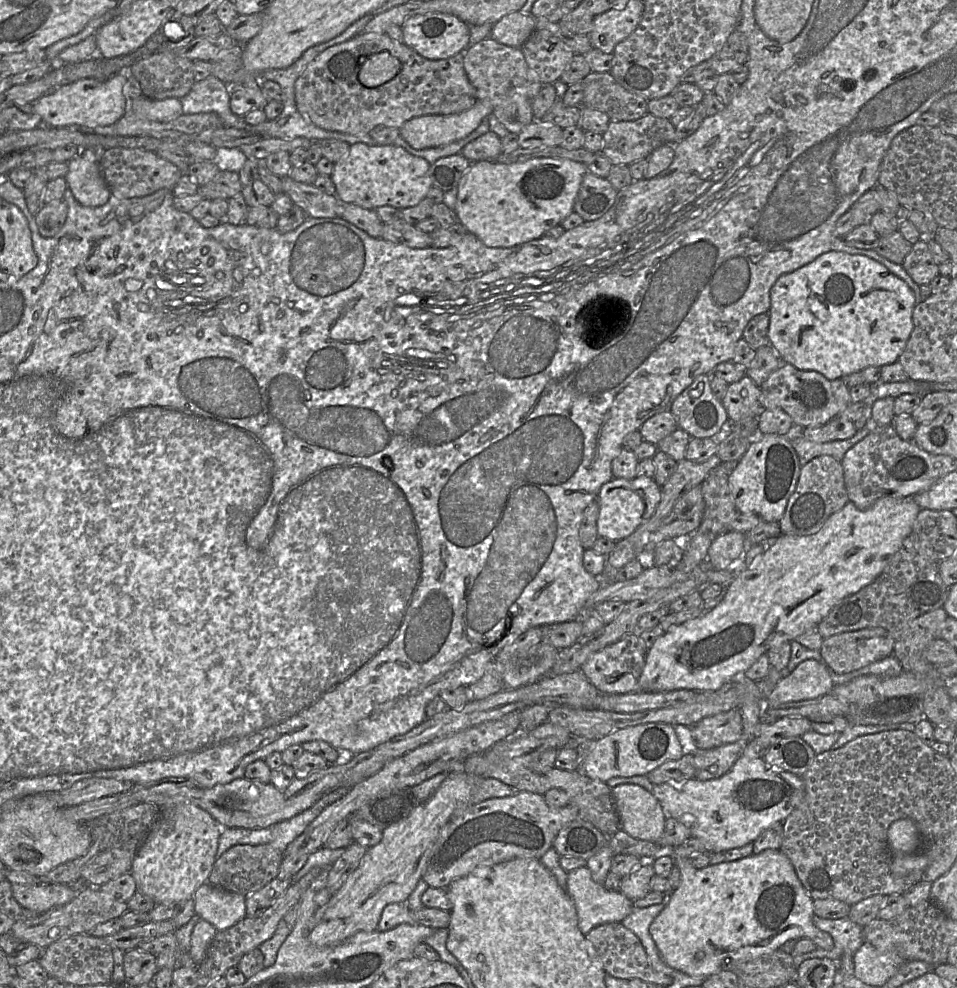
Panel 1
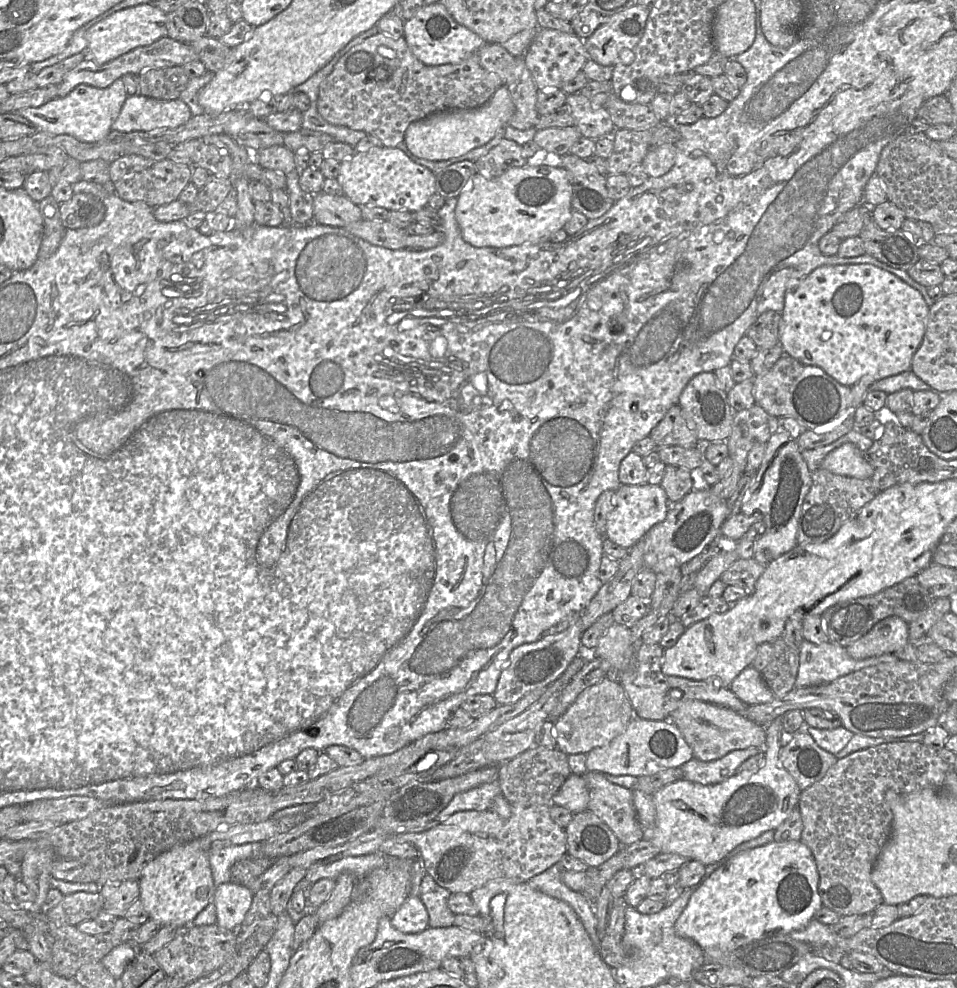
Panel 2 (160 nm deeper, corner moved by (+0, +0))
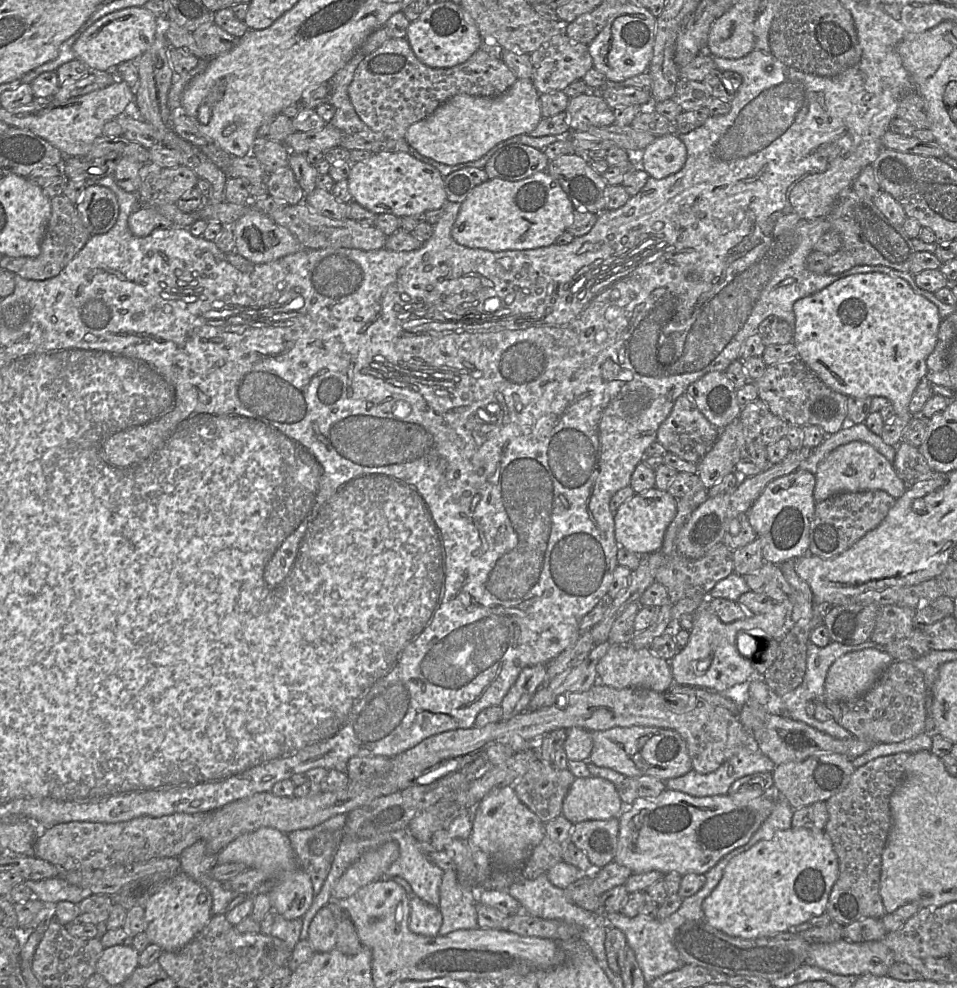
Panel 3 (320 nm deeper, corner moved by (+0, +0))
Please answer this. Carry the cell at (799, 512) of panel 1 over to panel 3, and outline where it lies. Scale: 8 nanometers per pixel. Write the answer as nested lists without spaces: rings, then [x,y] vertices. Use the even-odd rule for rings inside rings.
[[[882,490],[843,492],[816,502],[809,528],[809,553],[822,559],[834,558],[850,549],[877,528],[894,507],[897,499]]]

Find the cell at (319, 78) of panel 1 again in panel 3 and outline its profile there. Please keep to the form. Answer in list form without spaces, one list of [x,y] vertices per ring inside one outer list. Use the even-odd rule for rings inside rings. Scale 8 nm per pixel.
[[[391,37],[359,63],[348,94],[356,113],[368,127],[397,140],[405,138],[410,125],[431,115],[451,97],[458,94],[498,97],[516,80],[502,59],[491,57],[480,49],[462,64],[431,68],[416,57],[407,38]]]

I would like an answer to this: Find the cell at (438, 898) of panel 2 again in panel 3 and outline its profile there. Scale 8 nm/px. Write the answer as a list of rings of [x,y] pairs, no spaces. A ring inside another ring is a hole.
[[[455,870],[444,871],[439,892],[438,908],[443,916],[443,922],[438,932],[440,936],[456,930],[478,927],[476,911],[478,891],[461,885]]]

